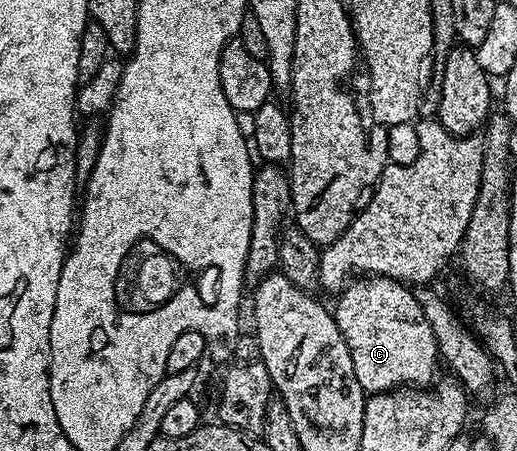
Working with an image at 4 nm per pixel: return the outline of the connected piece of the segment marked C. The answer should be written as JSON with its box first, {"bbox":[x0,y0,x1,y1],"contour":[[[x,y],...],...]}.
{"bbox":[333,275,439,394],"contour":[[[365,275],[346,284],[338,297],[333,318],[366,394],[392,392],[403,386],[425,387],[434,380],[439,365],[436,337],[412,288],[389,277]]]}

